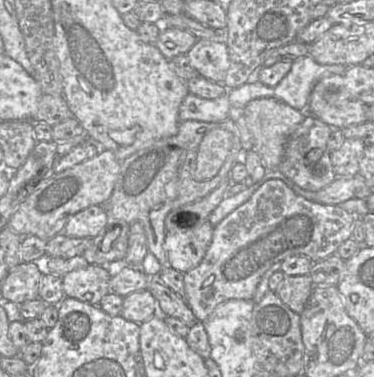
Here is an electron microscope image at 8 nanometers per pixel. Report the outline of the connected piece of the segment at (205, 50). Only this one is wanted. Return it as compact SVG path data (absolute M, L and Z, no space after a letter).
M197 39L186 55L201 77L223 83L230 66L228 48L224 40Z

